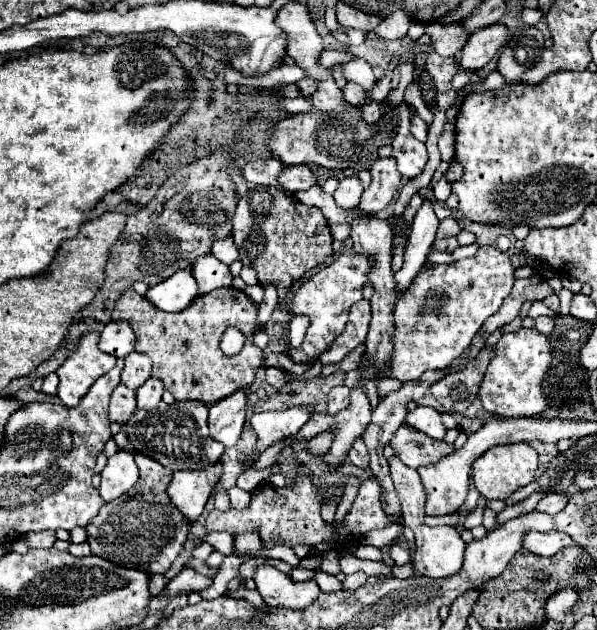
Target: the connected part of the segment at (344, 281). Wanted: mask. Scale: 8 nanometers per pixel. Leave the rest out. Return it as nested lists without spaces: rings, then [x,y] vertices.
[[[343,252],[337,256],[337,260],[319,270],[313,278],[309,278],[293,296],[291,304],[289,304],[289,312],[295,314],[307,314],[311,318],[311,326],[307,328],[305,340],[299,348],[289,348],[289,358],[293,362],[307,362],[307,360],[317,360],[325,350],[329,350],[331,342],[335,340],[337,334],[343,332],[345,324],[347,324],[347,314],[351,304],[359,302],[361,296],[361,288],[367,284],[367,272],[369,272],[371,260],[357,254],[357,252]]]

